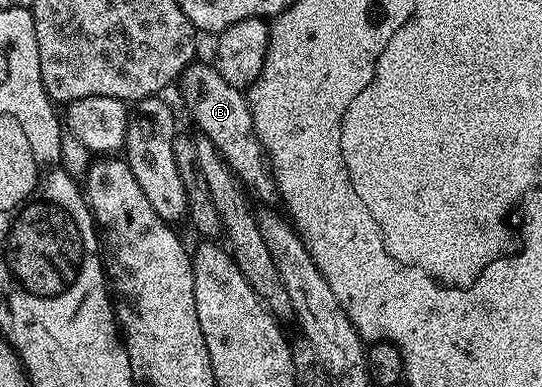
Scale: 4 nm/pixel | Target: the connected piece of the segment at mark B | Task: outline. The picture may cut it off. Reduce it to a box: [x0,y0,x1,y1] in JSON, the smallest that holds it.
[178,61,277,205]

